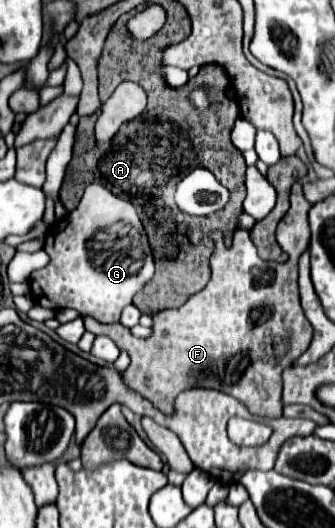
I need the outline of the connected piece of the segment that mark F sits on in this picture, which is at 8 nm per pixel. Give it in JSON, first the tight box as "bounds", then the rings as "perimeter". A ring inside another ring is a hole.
{"bounds":[83,183,313,417],"perimeter":[[[293,183],[291,187],[291,207],[277,225],[275,239],[289,253],[289,259],[285,263],[273,263],[259,259],[257,248],[250,238],[249,231],[237,229],[233,235],[231,247],[215,247],[211,255],[211,279],[207,287],[179,309],[165,309],[153,315],[151,325],[151,337],[137,339],[129,333],[127,327],[121,323],[109,323],[103,325],[95,321],[93,317],[83,317],[85,329],[93,335],[107,335],[111,337],[119,349],[125,349],[133,357],[133,365],[127,367],[123,373],[125,385],[145,399],[149,399],[159,411],[173,413],[173,399],[189,389],[189,387],[205,387],[205,389],[217,389],[225,391],[227,395],[233,395],[253,415],[261,417],[281,417],[283,405],[281,405],[281,373],[285,367],[289,367],[311,343],[313,327],[307,321],[301,303],[299,303],[299,287],[297,287],[297,261],[301,253],[309,245],[309,221],[307,211],[311,205],[305,201],[301,193],[301,183]],[[295,313],[295,335],[291,329],[291,315]]]}

